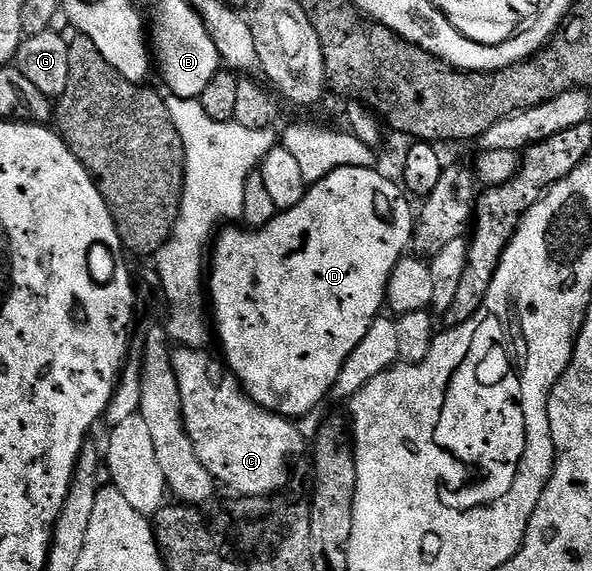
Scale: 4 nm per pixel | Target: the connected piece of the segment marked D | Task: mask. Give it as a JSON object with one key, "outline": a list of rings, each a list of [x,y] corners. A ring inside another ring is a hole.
{"outline":[[[341,167],[310,186],[301,203],[297,203],[297,207],[276,212],[275,218],[265,227],[260,229],[227,227],[214,238],[213,260],[209,265],[209,301],[213,306],[217,345],[219,341],[220,347],[223,348],[222,360],[235,374],[235,378],[243,384],[243,390],[258,405],[271,410],[272,413],[279,413],[288,419],[300,419],[299,417],[305,416],[306,413],[313,412],[323,400],[328,400],[347,357],[364,339],[370,325],[384,312],[389,275],[393,267],[397,267],[399,258],[408,252],[413,241],[413,205],[411,209],[412,202],[408,194],[396,182],[395,186],[389,178],[382,177],[379,172],[378,168]]]}

